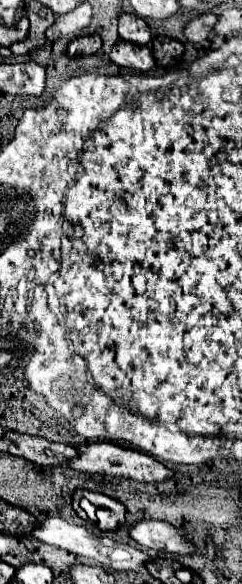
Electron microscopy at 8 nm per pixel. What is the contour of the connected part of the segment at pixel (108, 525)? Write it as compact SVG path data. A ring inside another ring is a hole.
M77 489L73 493L73 509L75 511L79 511L79 499L81 497L87 497L93 505L97 505L97 527L101 531L115 531L125 523L127 509L123 503L119 503L111 497L105 497L103 493L95 493L89 489Z

